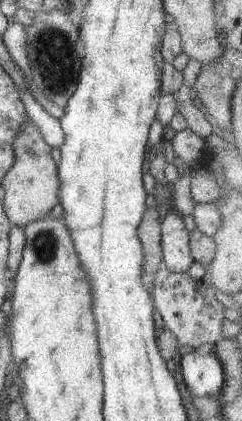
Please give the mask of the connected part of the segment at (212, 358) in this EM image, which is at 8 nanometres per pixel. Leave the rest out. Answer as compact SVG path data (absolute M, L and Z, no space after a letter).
M195 352L183 356L181 360L185 386L195 396L218 396L223 386L223 368L215 354L203 355Z

